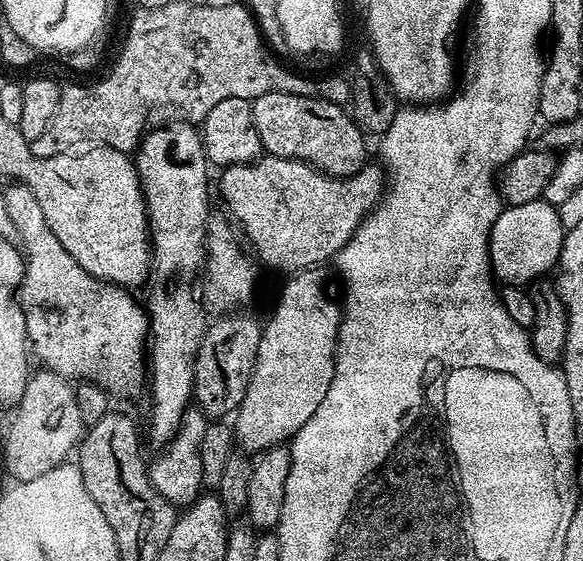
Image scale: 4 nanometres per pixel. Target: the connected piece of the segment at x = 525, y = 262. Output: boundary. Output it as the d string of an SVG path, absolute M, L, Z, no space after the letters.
M543 197L522 205L505 206L488 238L488 260L492 262L493 276L501 284L524 287L548 270L551 272L560 262L565 230L557 208Z

